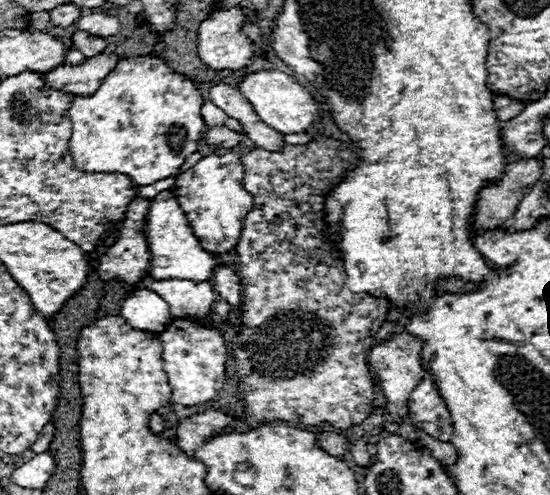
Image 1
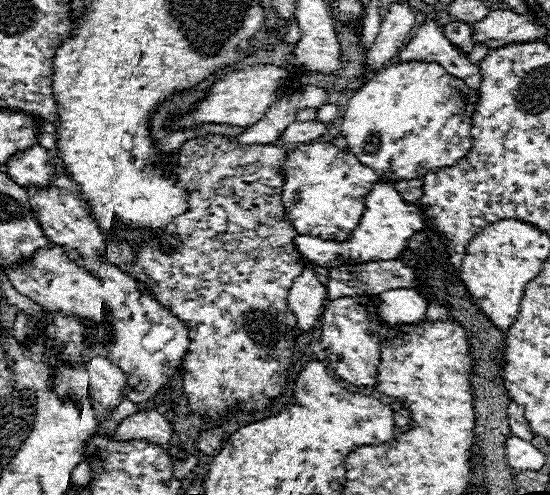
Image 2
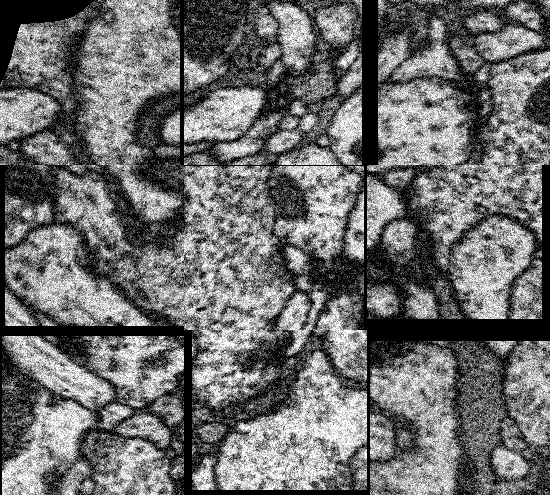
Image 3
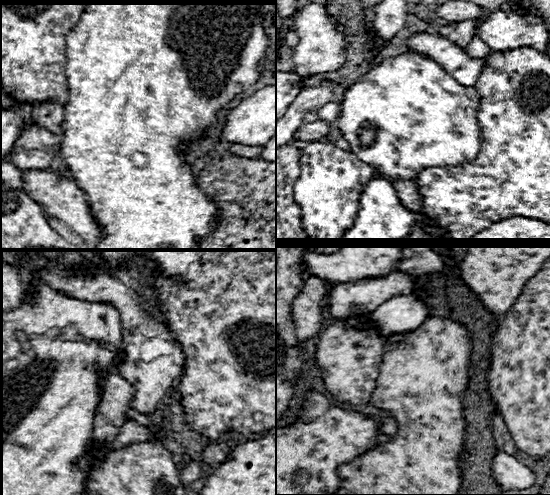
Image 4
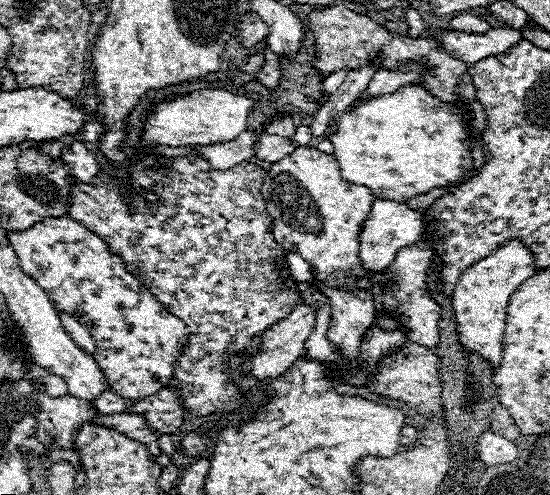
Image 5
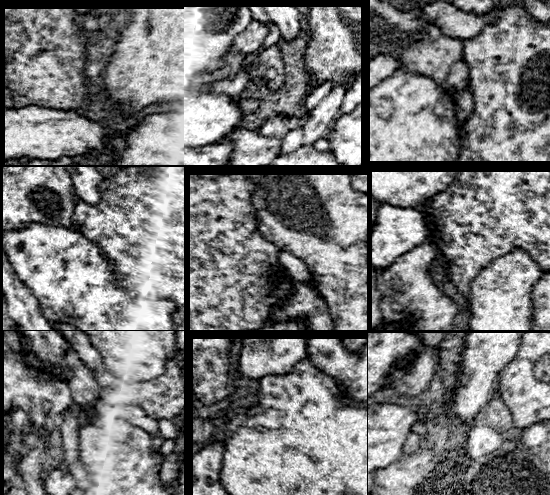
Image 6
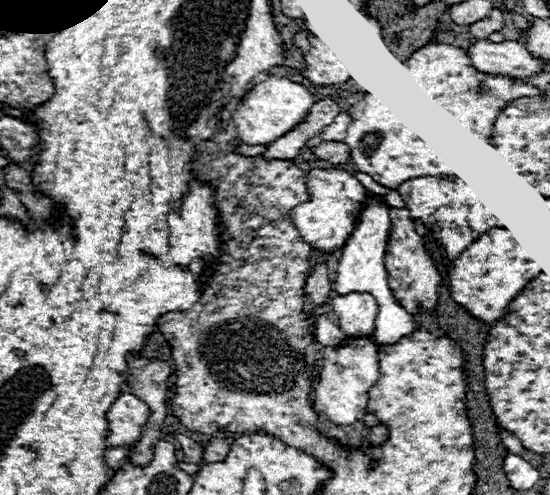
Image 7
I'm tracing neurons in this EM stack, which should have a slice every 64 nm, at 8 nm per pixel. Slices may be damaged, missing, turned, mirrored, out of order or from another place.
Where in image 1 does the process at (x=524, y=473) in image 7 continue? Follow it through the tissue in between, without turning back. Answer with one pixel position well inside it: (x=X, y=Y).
(x=33, y=475)

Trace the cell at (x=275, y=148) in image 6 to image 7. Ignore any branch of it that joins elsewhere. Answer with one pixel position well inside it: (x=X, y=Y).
(x=338, y=153)

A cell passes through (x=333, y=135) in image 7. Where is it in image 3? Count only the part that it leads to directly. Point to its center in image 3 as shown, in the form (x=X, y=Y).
(x=308, y=123)

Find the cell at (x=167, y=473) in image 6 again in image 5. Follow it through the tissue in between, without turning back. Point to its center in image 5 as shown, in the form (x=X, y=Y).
(x=169, y=477)

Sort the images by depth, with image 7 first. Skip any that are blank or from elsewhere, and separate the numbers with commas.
7, 1, 4, 2, 3, 5, 6

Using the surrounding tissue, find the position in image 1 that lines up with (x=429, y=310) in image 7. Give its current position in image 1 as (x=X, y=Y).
(x=106, y=294)

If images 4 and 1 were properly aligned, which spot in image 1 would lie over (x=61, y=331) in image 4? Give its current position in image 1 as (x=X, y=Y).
(x=496, y=326)

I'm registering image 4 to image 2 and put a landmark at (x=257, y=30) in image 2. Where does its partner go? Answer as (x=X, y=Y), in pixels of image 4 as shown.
(x=251, y=59)

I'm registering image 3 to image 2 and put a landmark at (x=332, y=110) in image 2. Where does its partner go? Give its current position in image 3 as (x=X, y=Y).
(x=320, y=117)

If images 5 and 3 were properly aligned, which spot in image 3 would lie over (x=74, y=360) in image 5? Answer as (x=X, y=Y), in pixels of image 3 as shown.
(x=67, y=375)

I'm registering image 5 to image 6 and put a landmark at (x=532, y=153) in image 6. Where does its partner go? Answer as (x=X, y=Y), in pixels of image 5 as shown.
(x=547, y=163)

